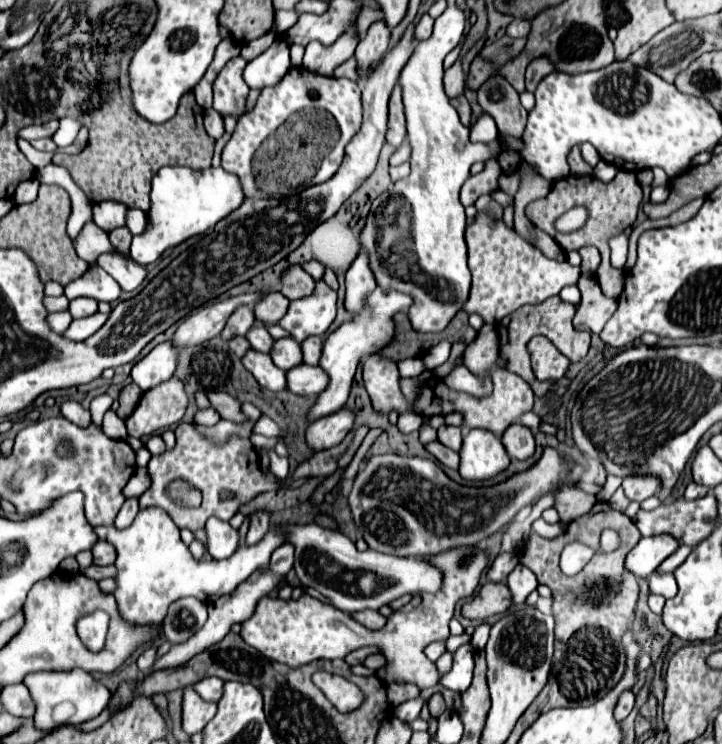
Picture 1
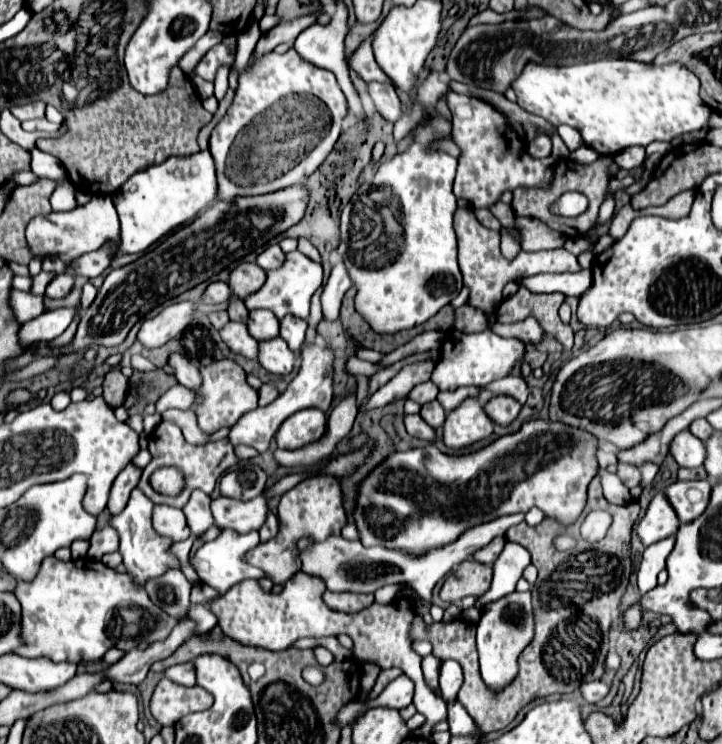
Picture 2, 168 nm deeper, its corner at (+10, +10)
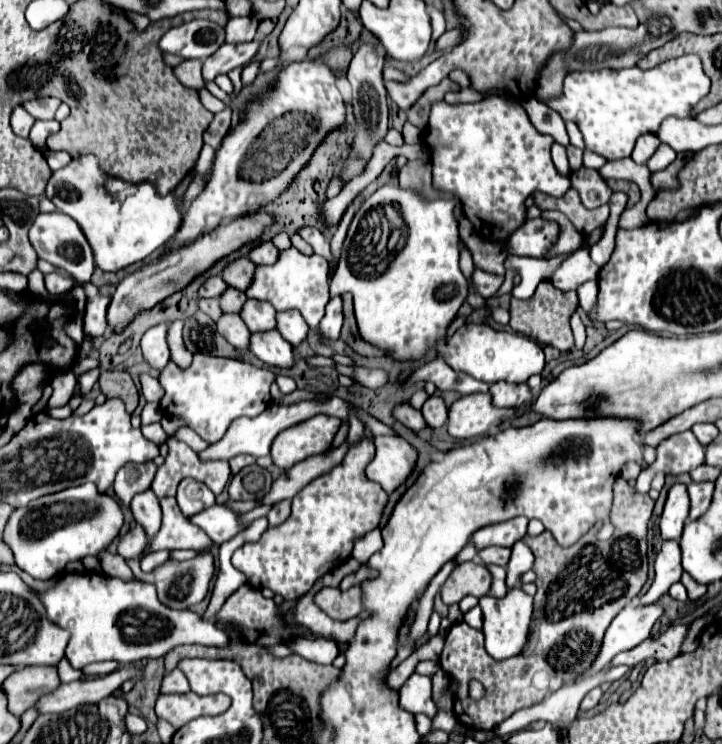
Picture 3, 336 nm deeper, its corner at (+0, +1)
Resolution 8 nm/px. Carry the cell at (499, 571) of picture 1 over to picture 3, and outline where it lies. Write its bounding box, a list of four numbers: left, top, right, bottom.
[478,546,510,566]

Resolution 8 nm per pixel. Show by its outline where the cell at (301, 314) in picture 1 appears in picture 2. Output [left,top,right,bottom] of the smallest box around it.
[246,251,322,319]

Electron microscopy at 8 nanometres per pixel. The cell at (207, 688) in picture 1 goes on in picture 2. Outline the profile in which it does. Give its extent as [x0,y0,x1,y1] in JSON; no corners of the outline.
[164,663,196,687]

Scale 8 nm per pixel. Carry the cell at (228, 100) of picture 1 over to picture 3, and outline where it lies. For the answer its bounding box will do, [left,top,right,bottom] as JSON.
[202,40,258,80]

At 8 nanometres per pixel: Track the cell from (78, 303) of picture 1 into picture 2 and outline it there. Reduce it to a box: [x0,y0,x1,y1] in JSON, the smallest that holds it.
[46,273,74,299]

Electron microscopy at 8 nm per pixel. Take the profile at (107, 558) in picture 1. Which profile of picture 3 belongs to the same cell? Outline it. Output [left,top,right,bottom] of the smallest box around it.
[116,526,148,560]

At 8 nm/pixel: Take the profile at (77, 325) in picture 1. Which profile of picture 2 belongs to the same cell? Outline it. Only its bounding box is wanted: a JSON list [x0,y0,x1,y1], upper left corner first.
[20,307,74,347]

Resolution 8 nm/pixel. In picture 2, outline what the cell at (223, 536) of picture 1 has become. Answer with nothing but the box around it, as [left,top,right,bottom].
[182,489,212,535]

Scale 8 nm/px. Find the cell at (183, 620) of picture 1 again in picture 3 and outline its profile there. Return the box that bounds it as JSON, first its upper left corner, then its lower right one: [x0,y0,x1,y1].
[126,550,214,610]

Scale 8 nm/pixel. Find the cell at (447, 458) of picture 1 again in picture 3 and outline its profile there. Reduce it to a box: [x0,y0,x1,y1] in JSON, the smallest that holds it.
[394,404,426,432]

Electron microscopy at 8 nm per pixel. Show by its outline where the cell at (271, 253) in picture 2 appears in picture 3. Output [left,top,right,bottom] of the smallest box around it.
[250,242,280,266]

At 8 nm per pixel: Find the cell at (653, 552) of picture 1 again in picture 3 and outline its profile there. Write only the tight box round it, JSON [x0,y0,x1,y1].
[660,484,690,542]

